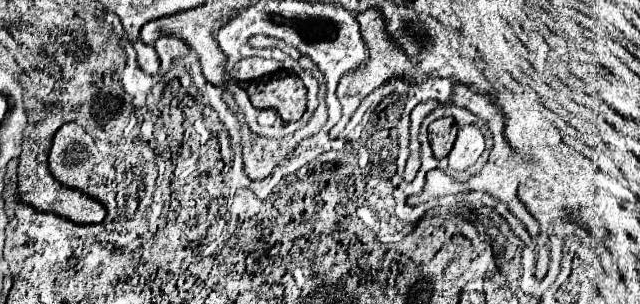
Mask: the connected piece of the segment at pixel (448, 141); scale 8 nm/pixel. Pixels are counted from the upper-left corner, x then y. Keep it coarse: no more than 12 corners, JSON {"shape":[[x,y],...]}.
{"shape":[[443,116],[429,124],[435,158],[451,152],[457,122]]}

